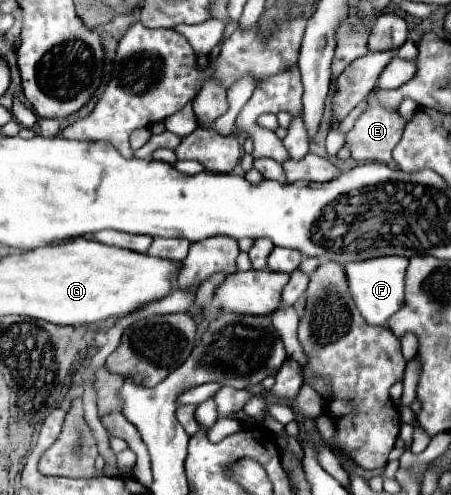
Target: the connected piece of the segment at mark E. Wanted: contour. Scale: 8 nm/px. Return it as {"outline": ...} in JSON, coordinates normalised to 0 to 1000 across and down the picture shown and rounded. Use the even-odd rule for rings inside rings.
{"outline":[[[820,190],[816,222],[789,242],[785,259],[767,271],[767,291],[780,303],[780,319],[843,327],[860,339],[887,339],[869,319],[869,303],[891,275],[896,251],[900,246],[882,226],[851,222]]]}

